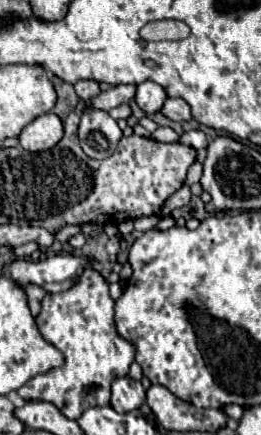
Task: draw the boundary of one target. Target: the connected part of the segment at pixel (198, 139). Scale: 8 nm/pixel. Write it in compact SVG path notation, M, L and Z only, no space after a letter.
M187 131L181 135L181 143L195 147L195 149L205 149L207 147L207 137L203 131Z

